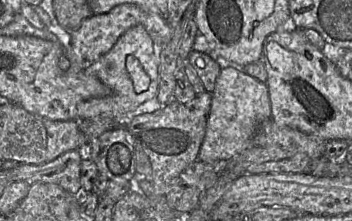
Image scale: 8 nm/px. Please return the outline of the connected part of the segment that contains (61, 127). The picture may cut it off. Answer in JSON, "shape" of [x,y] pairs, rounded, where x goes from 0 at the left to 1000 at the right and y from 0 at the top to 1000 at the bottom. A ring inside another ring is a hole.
{"shape":[[[119,534],[119,552],[134,593],[131,733],[241,652],[241,624],[222,579],[219,548],[153,548]]]}

